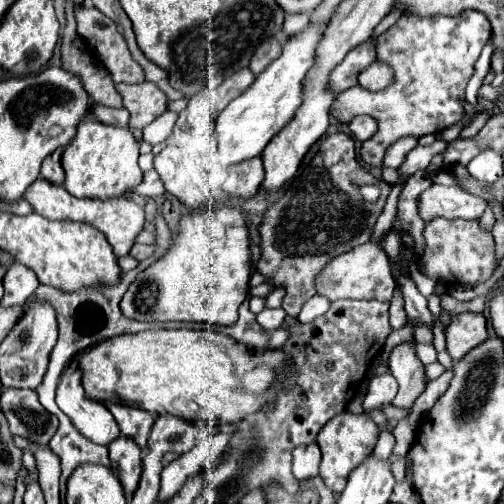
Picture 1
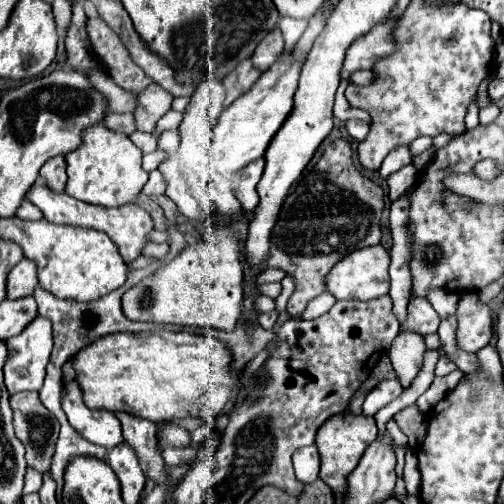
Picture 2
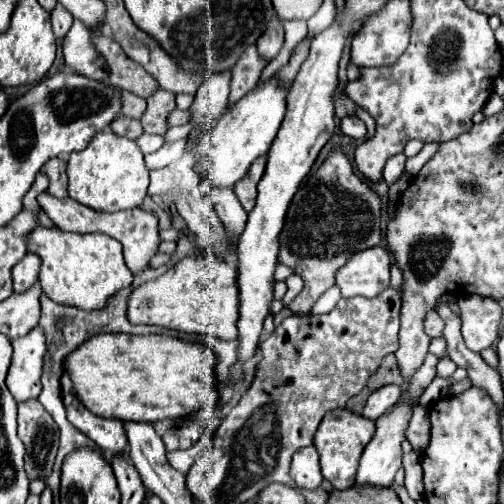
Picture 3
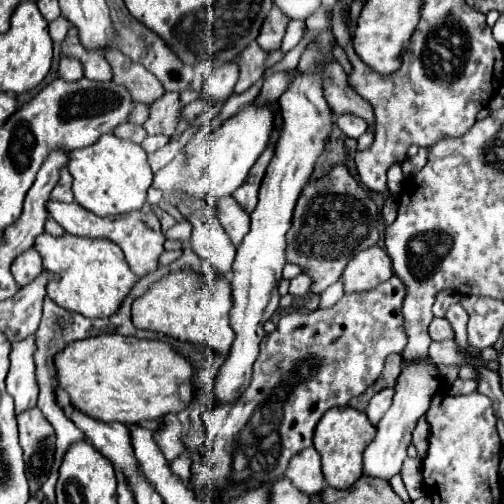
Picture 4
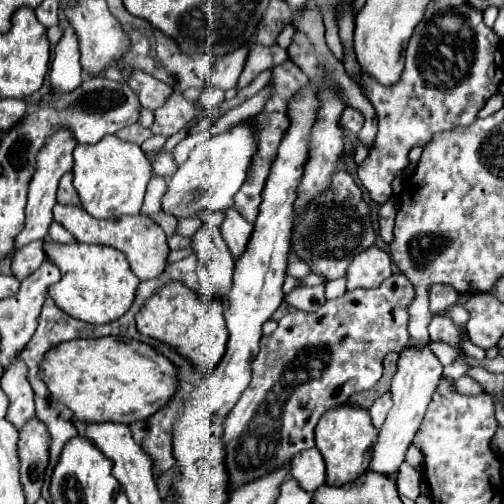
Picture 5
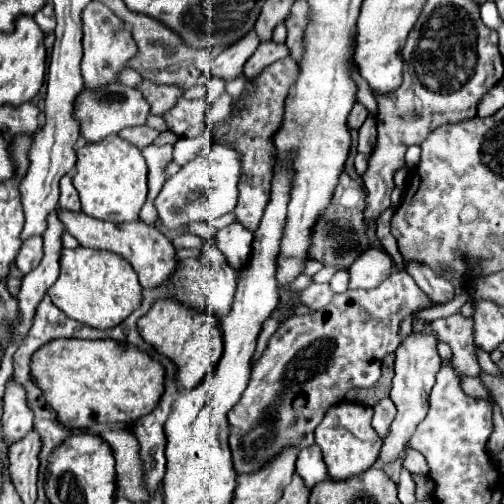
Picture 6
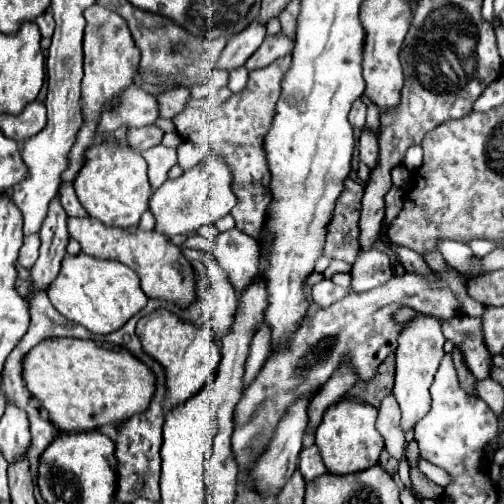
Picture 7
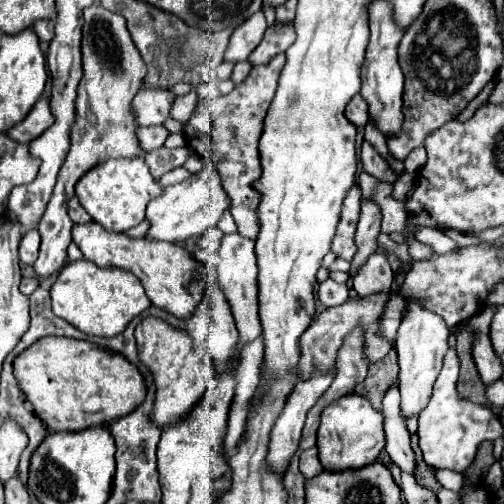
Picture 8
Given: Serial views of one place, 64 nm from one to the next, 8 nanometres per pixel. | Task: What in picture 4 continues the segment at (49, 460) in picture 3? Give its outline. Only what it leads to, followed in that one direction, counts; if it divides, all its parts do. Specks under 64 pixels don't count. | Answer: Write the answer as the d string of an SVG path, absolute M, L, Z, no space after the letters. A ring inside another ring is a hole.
M38 408L20 414L18 430L20 430L20 446L24 450L30 498L34 498L40 486L46 482L46 474L50 474L56 438L50 422L40 414Z

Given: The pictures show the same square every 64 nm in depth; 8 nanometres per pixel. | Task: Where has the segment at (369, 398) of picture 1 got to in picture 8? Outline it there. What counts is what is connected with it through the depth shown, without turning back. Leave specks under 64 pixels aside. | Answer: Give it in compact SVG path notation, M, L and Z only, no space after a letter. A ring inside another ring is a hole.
M394 382L386 396L384 396L384 434L386 434L386 452L390 454L392 462L398 464L404 472L414 474L416 460L414 450L410 446L410 432L406 430L406 424L400 418L400 390L398 382Z

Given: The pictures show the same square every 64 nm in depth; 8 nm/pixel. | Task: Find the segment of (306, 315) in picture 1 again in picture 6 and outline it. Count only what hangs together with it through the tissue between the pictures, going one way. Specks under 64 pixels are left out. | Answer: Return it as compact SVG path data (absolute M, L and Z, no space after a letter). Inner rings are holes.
M340 270L340 272L336 272L334 278L330 280L330 286L334 288L334 292L344 292L344 290L348 288L348 280L350 280L348 272L346 272L346 270Z

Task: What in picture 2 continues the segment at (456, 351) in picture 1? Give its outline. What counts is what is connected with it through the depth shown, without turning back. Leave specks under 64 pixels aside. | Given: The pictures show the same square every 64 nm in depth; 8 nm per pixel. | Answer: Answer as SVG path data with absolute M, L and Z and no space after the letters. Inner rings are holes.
M464 294L456 310L458 330L456 338L462 350L478 352L488 346L494 336L494 320L488 304L482 304L478 294Z

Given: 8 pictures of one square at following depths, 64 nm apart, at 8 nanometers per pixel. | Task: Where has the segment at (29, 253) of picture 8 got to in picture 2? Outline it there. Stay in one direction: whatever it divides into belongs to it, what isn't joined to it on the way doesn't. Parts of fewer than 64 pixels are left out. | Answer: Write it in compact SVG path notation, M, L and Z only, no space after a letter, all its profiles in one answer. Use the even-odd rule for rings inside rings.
M28 258L20 260L8 274L8 298L16 300L34 292L38 284L36 278L36 264Z

